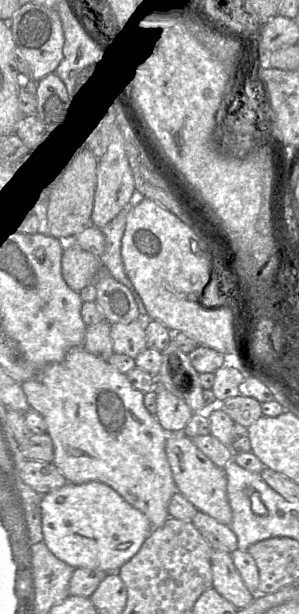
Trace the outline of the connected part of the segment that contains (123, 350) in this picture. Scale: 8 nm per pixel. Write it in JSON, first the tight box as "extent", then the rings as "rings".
{"extent":[110,322,147,359],"rings":[[[145,322],[111,324],[110,336],[115,354],[127,355],[135,359],[147,349]]]}

